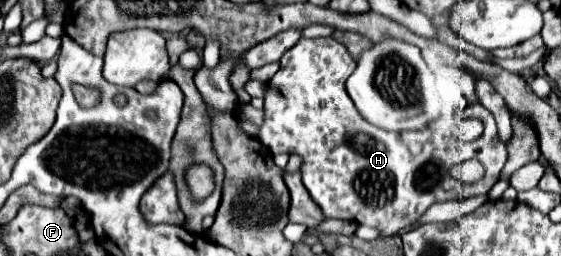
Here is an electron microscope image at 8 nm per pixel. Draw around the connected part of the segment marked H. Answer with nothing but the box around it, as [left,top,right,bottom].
[260,37,506,237]

